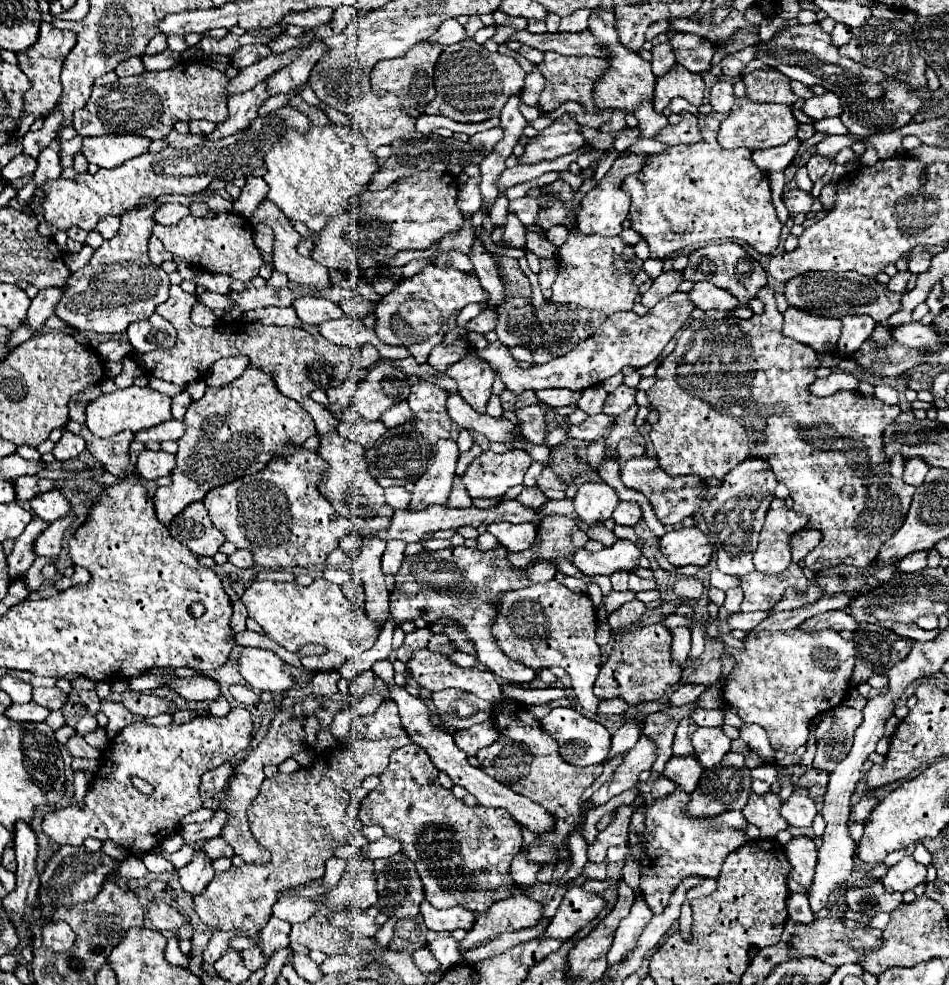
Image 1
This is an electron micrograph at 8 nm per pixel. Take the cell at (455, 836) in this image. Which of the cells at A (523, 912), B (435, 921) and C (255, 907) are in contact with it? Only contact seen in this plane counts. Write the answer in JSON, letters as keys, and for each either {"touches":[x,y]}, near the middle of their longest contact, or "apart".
{"A":{"touches":[498,901]},"B":{"touches":[450,906]},"C":{"touches":[391,753]}}

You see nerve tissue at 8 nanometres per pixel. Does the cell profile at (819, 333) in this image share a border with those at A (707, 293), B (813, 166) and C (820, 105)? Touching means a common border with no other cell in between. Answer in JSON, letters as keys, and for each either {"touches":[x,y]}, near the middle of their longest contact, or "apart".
{"A":"apart","B":"apart","C":"apart"}

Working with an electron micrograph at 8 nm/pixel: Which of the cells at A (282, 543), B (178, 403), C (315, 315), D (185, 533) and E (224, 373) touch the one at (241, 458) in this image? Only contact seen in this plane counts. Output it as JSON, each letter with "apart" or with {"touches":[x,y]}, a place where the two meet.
{"A":{"touches":[241,477]},"B":{"touches":[187,410]},"C":"apart","D":{"touches":[182,510]},"E":{"touches":[231,381]}}

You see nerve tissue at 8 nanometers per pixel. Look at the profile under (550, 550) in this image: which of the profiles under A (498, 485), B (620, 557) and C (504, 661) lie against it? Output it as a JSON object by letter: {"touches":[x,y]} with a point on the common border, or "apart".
{"A":"apart","B":{"touches":[575,551]},"C":{"touches":[528,562]}}

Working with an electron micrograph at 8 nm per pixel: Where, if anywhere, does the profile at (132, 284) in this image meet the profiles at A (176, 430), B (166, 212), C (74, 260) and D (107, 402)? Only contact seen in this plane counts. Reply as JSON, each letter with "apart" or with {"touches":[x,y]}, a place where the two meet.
{"A":"apart","B":{"touches":[153,216]},"C":{"touches":[85,263]},"D":"apart"}

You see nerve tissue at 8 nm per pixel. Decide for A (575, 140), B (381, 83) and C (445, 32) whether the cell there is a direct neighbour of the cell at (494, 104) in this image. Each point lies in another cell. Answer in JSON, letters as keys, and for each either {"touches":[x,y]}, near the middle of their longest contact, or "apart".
{"A":"apart","B":{"touches":[433,81]},"C":{"touches":[454,42]}}

